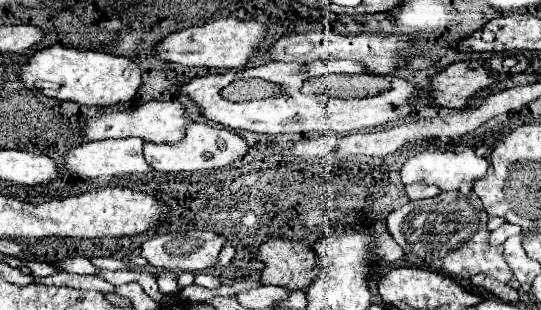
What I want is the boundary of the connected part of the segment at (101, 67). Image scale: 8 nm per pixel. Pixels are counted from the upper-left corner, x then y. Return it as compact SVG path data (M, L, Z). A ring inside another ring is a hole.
M52 45L48 49L38 51L20 71L20 77L26 87L36 87L48 97L96 107L128 103L142 87L142 67L134 59L90 49L80 51L62 45Z

